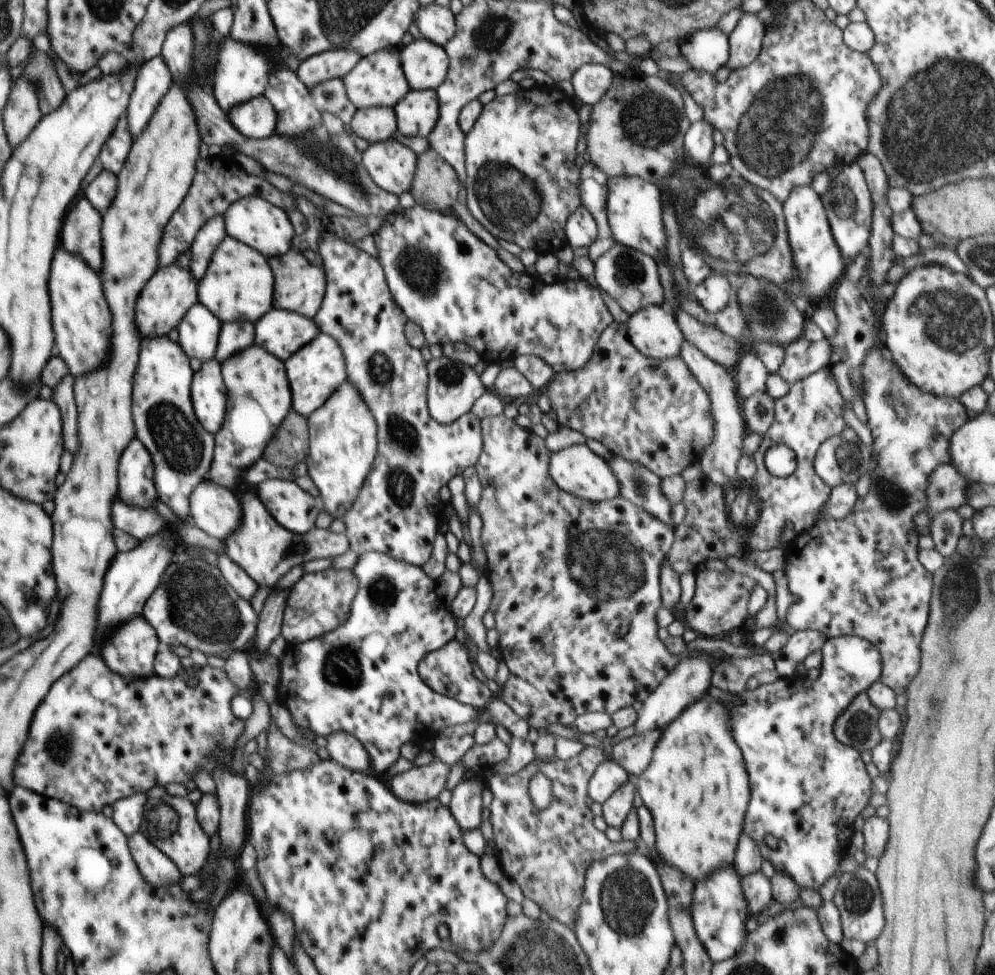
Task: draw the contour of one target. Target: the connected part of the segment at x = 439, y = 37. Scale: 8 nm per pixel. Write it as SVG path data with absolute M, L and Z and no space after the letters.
M436 3L422 7L414 19L424 39L443 47L455 35L455 15Z

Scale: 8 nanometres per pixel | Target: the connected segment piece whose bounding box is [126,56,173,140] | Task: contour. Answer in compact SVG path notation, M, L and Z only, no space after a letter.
M161 56L145 62L137 70L127 108L127 121L133 140L146 128L173 78Z

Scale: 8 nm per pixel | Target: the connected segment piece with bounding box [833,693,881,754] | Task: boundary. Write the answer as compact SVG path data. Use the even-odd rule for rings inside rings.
M860 693L835 720L833 733L842 744L851 746L861 754L868 736L878 730L880 713L869 696Z

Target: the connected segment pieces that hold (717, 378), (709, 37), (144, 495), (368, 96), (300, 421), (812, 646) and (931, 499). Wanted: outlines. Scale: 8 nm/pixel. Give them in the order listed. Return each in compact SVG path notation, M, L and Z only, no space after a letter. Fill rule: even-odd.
M685 340L683 342L680 356L688 365L691 374L696 377L696 380L704 387L704 390L707 390L711 402L715 433L713 443L703 452L700 458L703 475L712 484L721 486L722 488L729 488L730 483L738 476L736 474L736 464L738 464L740 457L744 455L742 440L748 434L747 426L741 413L741 407L738 404L738 398L736 398L737 386L735 385L733 372L708 358L706 354L690 341Z
M715 26L697 30L678 45L680 55L695 71L715 75L729 59L729 35Z
M134 437L119 460L118 496L131 507L154 509L158 499L154 475L151 454Z
M382 49L362 57L358 64L343 78L348 98L358 109L392 107L397 105L411 89L401 64L400 50Z
M292 409L264 445L263 457L276 466L294 469L309 453L307 417Z
M808 629L796 631L787 638L786 644L778 651L772 652L774 668L780 677L796 675L796 667L813 652L821 650L827 641L827 636L821 632Z
M940 465L929 476L926 491L929 504L928 515L931 518L946 509L958 509L966 503L966 492L970 481L963 477L955 466Z

